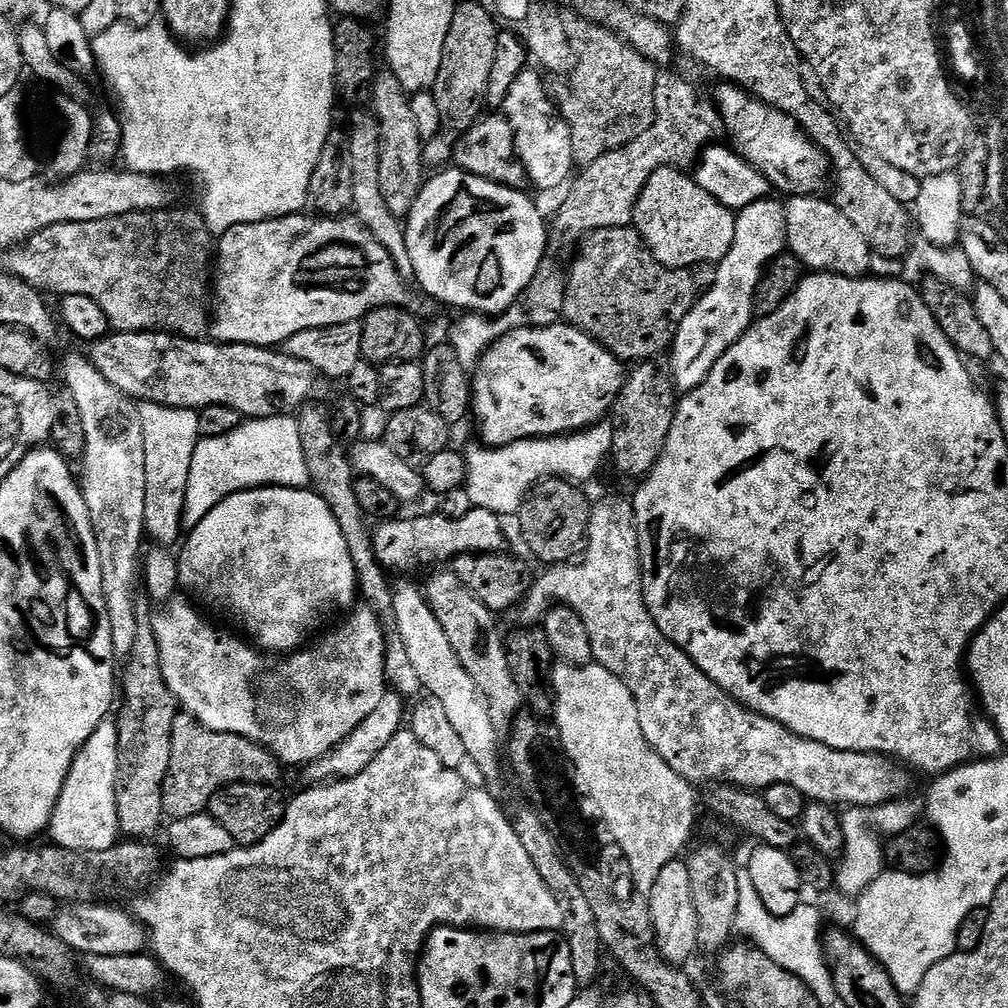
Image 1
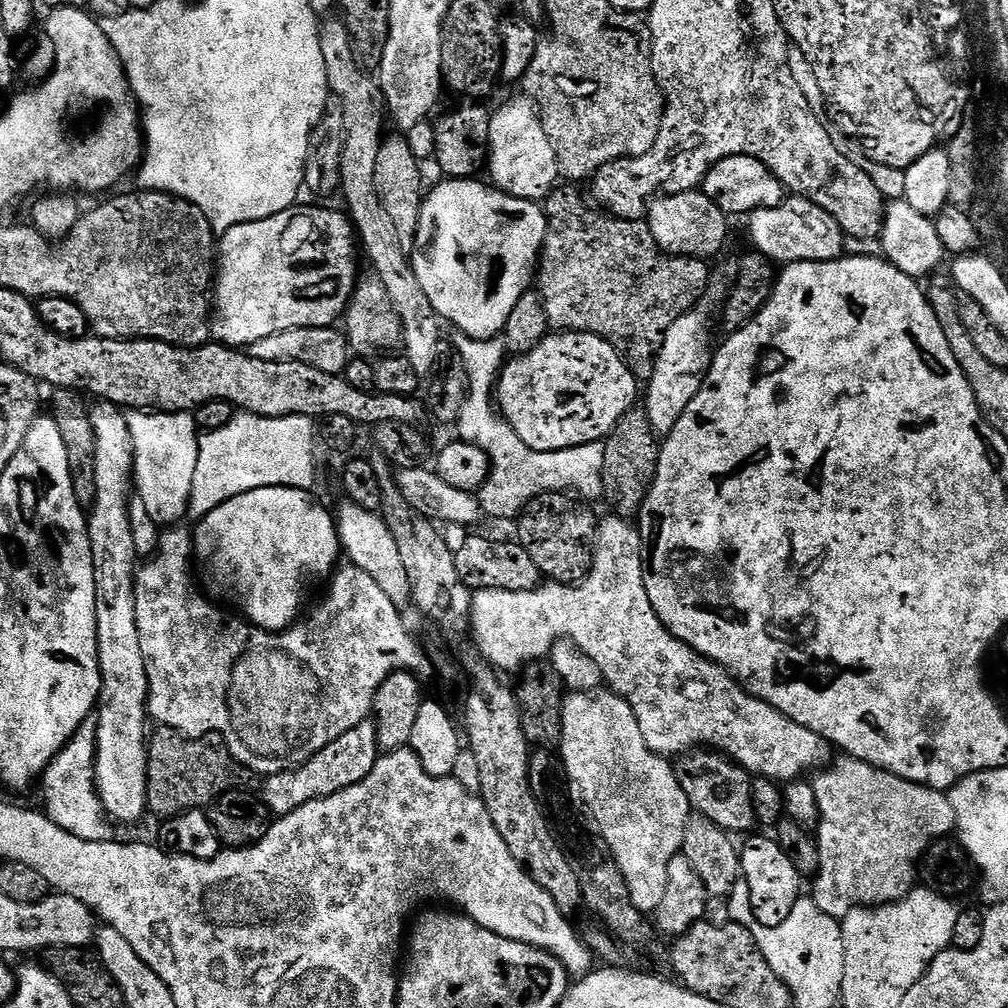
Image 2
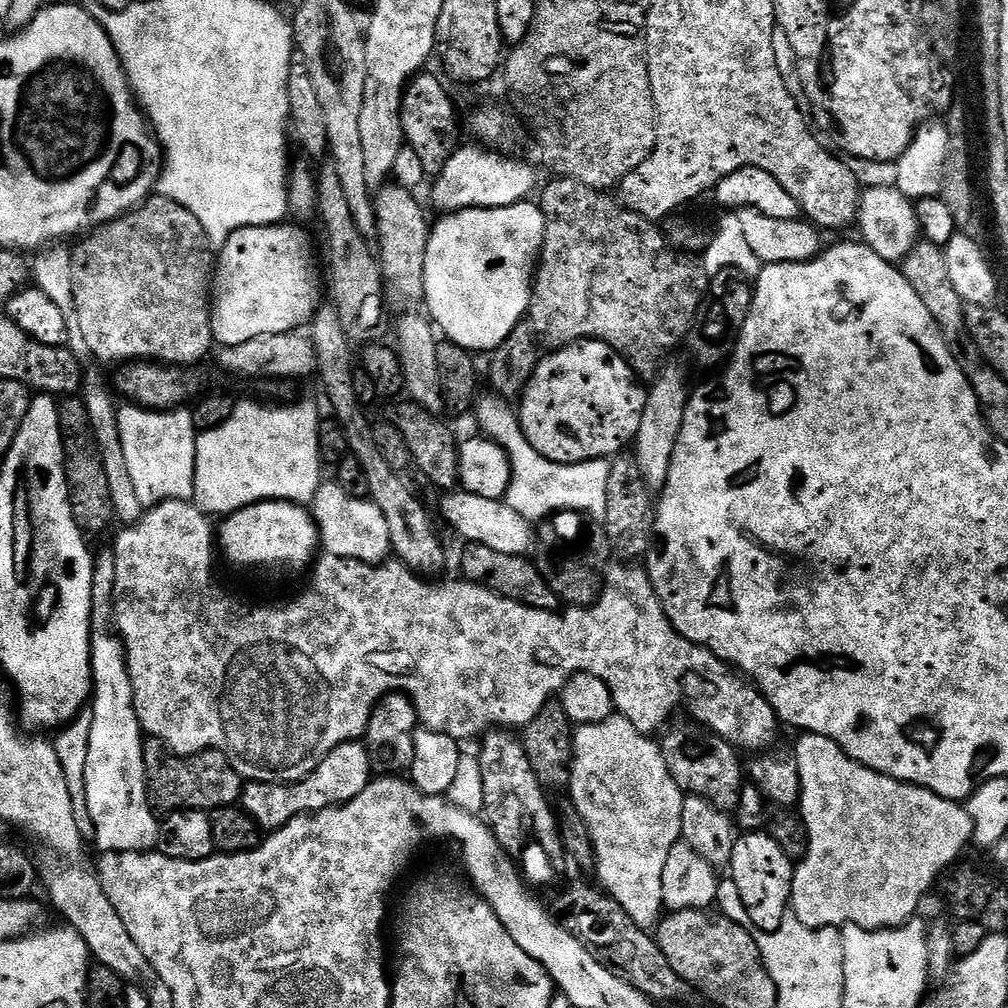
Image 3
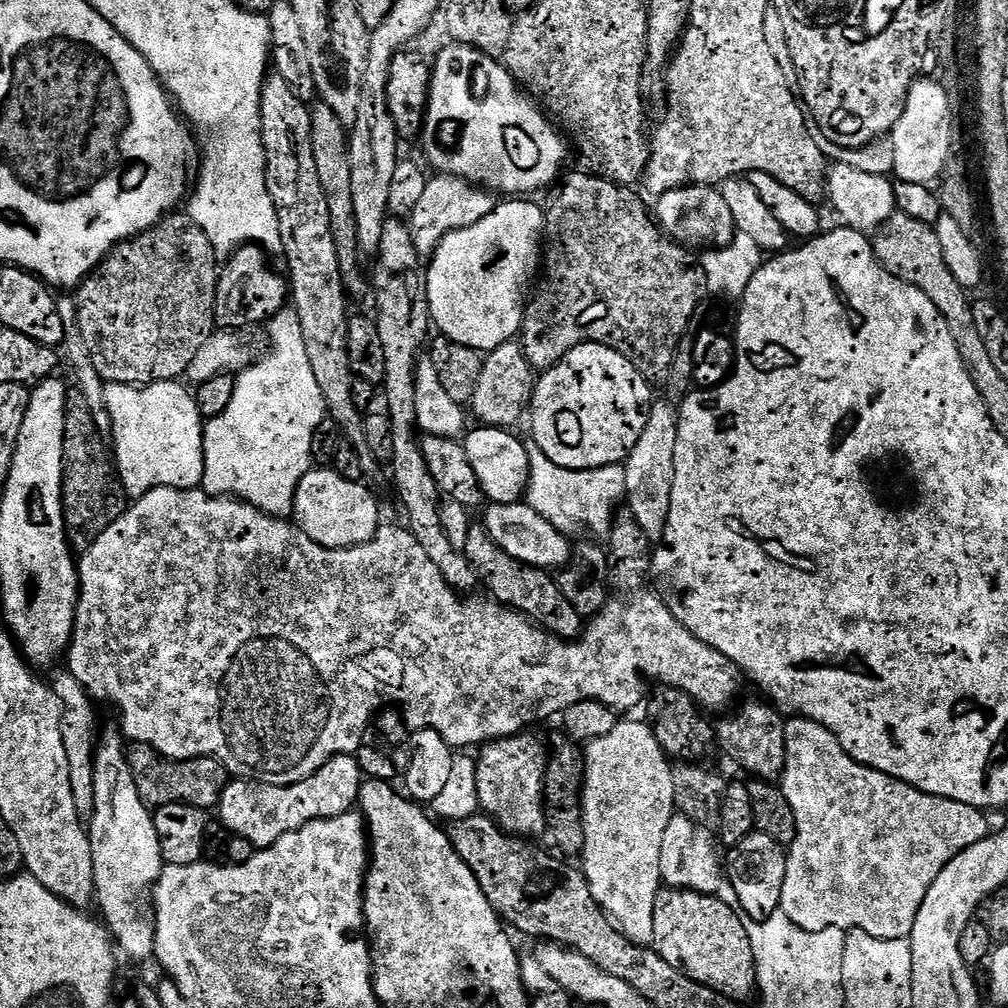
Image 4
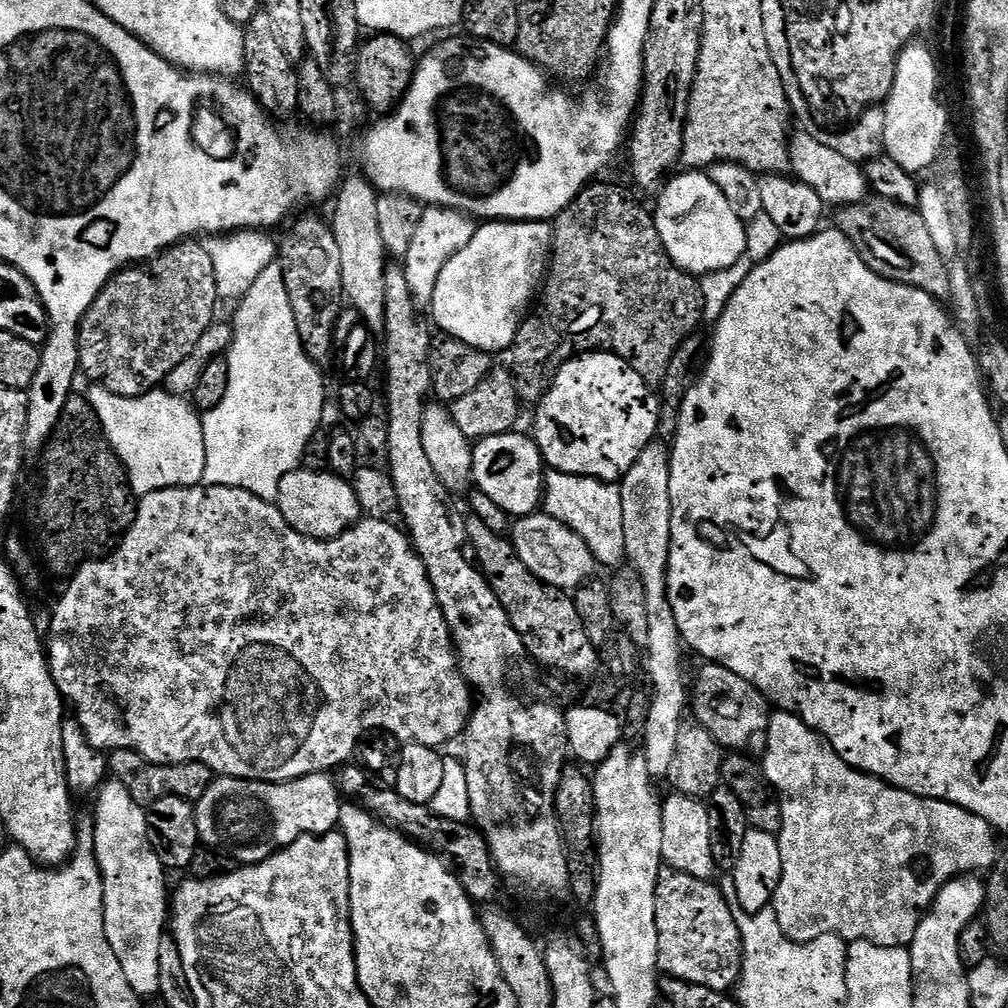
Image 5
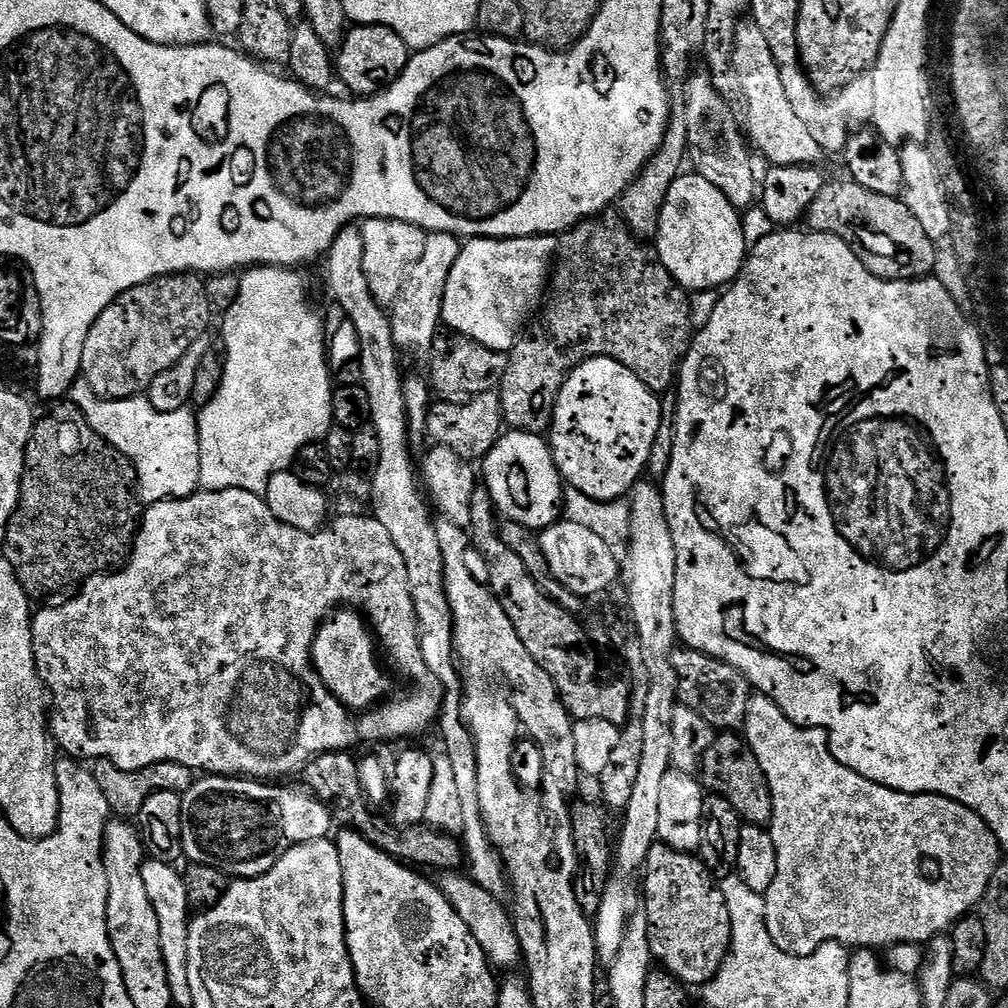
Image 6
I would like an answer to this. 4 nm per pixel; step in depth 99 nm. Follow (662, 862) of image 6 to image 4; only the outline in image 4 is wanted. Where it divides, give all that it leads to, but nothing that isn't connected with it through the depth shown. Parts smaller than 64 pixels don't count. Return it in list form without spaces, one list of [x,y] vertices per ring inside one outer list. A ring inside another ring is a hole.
[[[662,890],[656,895],[654,906],[654,938],[651,947],[670,966],[680,969],[694,982],[722,994],[726,998],[743,1002],[757,995],[756,963],[754,946],[746,934],[745,917],[732,904],[720,900],[719,895],[707,896],[701,892],[682,892],[679,890]]]

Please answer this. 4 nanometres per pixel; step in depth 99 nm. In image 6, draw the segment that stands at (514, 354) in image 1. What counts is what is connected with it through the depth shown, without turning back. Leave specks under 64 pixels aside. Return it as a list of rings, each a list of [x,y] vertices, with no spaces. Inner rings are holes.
[[[599,356],[572,369],[560,388],[550,425],[552,457],[567,487],[577,488],[586,494],[586,498],[624,500],[645,475],[659,418],[660,396],[651,392],[630,370],[626,370],[626,366]]]

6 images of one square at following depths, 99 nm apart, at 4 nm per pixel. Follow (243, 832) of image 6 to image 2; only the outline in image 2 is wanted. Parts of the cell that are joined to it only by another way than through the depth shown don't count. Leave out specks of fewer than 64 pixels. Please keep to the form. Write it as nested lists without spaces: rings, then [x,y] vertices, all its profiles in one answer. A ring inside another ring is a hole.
[[[371,719],[363,720],[358,726],[354,726],[354,730],[346,730],[342,738],[330,742],[326,750],[318,750],[318,754],[314,754],[314,758],[310,758],[302,766],[263,777],[264,805],[270,809],[273,817],[279,818],[298,810],[298,806],[306,806],[306,802],[338,794],[338,790],[346,790],[362,782],[362,778],[366,778],[366,774],[374,770],[376,761],[381,755],[375,723]]]

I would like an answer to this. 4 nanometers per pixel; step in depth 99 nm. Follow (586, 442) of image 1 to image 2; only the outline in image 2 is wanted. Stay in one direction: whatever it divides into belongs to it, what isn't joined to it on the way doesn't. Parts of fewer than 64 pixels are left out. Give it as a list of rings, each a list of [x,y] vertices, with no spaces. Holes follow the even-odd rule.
[[[472,372],[472,381],[468,383],[468,397],[458,421],[459,439],[478,446],[488,456],[488,480],[478,493],[483,515],[493,516],[496,520],[519,517],[531,500],[547,492],[569,492],[589,501],[599,501],[604,490],[603,443],[574,446],[557,452],[530,450],[500,415],[494,403],[495,386],[492,372]]]

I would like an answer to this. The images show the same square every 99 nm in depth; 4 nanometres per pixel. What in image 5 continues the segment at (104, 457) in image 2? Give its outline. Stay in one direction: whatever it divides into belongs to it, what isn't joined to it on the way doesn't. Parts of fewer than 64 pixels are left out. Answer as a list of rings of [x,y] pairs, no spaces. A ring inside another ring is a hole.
[[[108,778],[100,785],[96,800],[96,825],[92,828],[92,848],[94,857],[100,867],[100,877],[102,877],[102,886],[104,887],[104,929],[106,930],[106,942],[110,942],[110,950],[114,950],[114,958],[118,958],[118,966],[122,966],[122,974],[126,974],[126,982],[130,982],[130,990],[134,990],[134,994],[141,998],[147,996],[155,997],[160,991],[158,986],[158,953],[162,946],[162,938],[166,934],[166,929],[170,924],[170,887],[164,881],[166,869],[164,863],[158,858],[158,854],[154,850],[154,846],[148,837],[148,814],[145,805],[134,802],[134,798],[130,798],[130,790],[126,790],[126,786],[122,786],[122,782]]]

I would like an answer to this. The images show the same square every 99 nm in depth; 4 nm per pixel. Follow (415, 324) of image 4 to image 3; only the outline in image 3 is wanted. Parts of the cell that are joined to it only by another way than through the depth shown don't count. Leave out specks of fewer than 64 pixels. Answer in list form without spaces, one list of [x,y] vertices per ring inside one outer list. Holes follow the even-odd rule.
[[[395,182],[385,183],[375,193],[376,239],[380,271],[384,274],[384,291],[387,299],[396,304],[420,304],[424,298],[426,274],[426,246],[430,219],[413,193]]]

